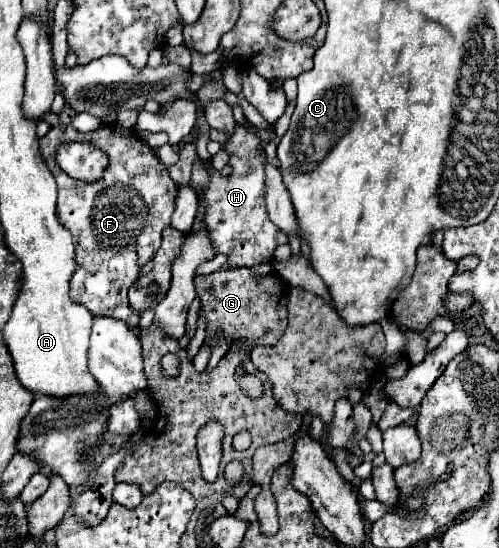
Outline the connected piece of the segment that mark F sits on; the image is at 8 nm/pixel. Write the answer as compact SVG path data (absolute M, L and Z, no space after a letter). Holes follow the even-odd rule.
M69 125L53 127L41 139L39 149L49 171L57 179L57 217L61 225L71 231L75 243L77 269L71 277L71 299L85 305L93 315L115 317L135 329L141 313L129 307L127 291L139 277L141 267L159 249L161 231L171 225L177 185L153 155L153 149L143 143L133 129L121 125L109 125L93 133L79 133ZM67 141L91 143L109 155L109 165L101 179L85 183L61 171L55 153L59 145Z

